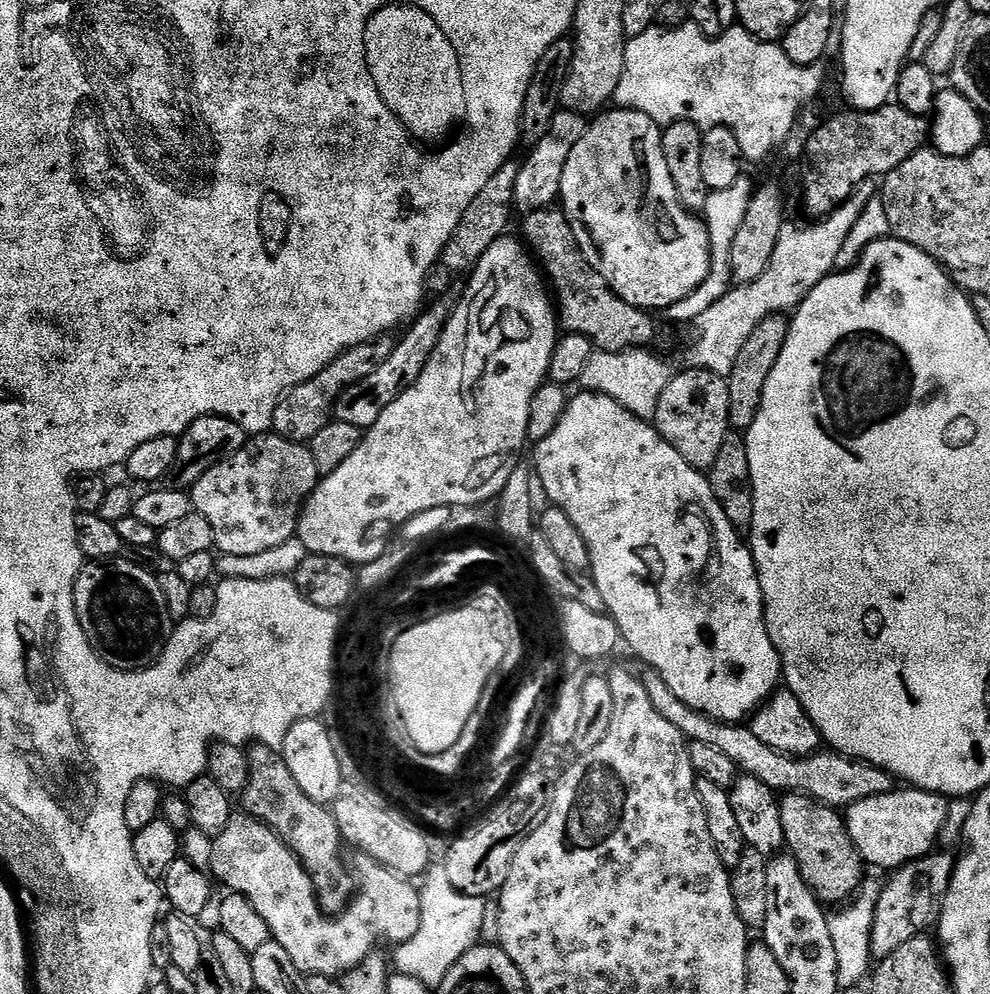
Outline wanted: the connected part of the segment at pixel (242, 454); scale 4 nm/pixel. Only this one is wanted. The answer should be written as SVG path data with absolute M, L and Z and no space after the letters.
M256 434L244 443L242 450L238 450L238 454L218 462L218 466L210 466L210 470L206 470L206 474L202 474L202 478L198 478L198 482L193 484L190 489L192 507L198 514L202 514L206 518L206 522L210 522L210 526L214 530L217 553L225 552L228 556L260 556L263 552L272 552L275 548L282 547L288 539L296 536L296 527L300 525L300 510L321 479L318 466L314 466L314 454L307 443L299 444L282 438L279 434Z

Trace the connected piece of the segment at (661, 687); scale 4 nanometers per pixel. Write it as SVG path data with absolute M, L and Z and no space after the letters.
M645 667L642 679L646 686L646 692L650 694L650 700L654 702L654 708L664 718L678 726L678 730L691 742L702 742L706 746L714 746L722 750L726 758L730 758L737 764L741 773L758 778L766 782L778 794L799 794L809 796L829 804L831 808L846 810L854 802L862 802L862 798L870 798L874 794L886 794L893 791L894 778L886 770L874 766L865 760L859 760L853 756L844 756L840 752L821 750L809 756L791 756L773 750L761 742L752 733L751 727L737 722L728 724L724 720L713 720L704 712L694 710L686 702L682 702L666 686L666 682L652 668Z

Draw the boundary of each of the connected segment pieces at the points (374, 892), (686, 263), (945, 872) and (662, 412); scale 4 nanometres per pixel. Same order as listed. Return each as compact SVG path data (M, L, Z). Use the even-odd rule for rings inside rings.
M233 814L226 830L214 837L213 858L210 872L217 881L225 884L228 892L242 894L262 914L266 926L270 926L272 939L277 940L290 954L290 959L298 970L308 976L343 977L354 966L360 964L379 944L379 940L389 940L392 946L401 944L414 936L422 914L419 887L409 877L401 876L394 869L379 862L369 863L368 892L357 891L343 912L326 914L316 901L316 891L312 877L300 864L298 859L284 844L284 839L272 828L247 814Z
M628 108L611 111L597 115L582 134L582 142L574 146L570 162L562 170L559 203L584 256L606 278L614 294L635 308L663 310L702 286L712 265L710 234L703 219L684 208L674 190L674 178L670 178L666 154L662 154L661 125Z
M933 850L920 860L911 860L903 868L897 868L881 887L878 906L874 910L872 927L872 954L877 961L884 960L898 946L910 942L910 938L923 936L928 927L935 925L952 881L952 871L956 869L956 860L948 850Z
M688 368L683 371L677 371L666 390L662 390L654 427L663 440L670 442L670 446L674 446L674 450L678 450L678 454L690 462L690 466L707 470L714 466L718 450L722 450L722 442L730 430L728 381L708 368Z

